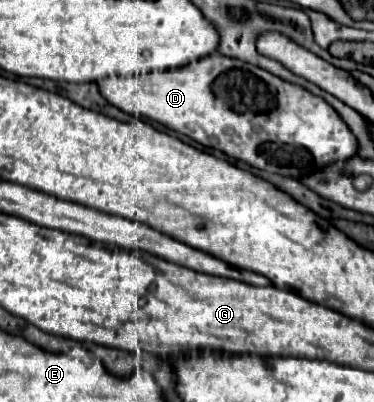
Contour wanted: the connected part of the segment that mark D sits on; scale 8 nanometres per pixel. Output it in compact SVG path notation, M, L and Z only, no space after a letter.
M218 53L198 59L198 63L190 63L190 67L180 67L174 71L152 71L146 75L102 79L98 87L102 87L102 95L110 99L110 105L118 107L120 111L152 119L204 147L212 147L228 157L240 159L250 167L294 179L310 175L328 163L348 159L356 155L358 149L358 143L346 123L322 97L316 97L298 85L286 83L284 79L278 79L260 67Z

